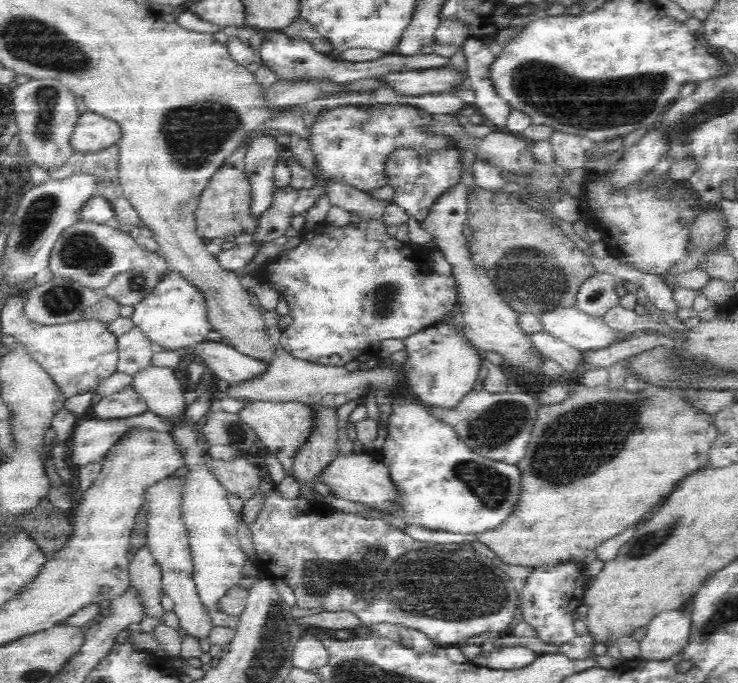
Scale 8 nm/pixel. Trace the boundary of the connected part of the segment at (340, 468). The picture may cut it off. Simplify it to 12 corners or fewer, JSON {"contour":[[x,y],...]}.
{"contour":[[339,453],[314,476],[340,499],[400,516],[388,468]]}

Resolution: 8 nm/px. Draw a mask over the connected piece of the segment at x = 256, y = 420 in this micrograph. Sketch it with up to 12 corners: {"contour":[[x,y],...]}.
{"contour":[[248,400],[237,412],[292,475],[310,407]]}

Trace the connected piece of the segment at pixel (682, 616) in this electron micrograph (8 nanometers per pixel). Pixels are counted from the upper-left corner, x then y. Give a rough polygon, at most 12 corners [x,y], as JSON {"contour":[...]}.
{"contour":[[656,614],[639,642],[640,657],[662,660],[689,643],[692,614]]}

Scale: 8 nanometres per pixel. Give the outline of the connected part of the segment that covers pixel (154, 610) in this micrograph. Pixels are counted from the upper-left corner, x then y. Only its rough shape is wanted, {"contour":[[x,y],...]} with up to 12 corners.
{"contour":[[150,545],[130,552],[130,584],[146,614],[161,618],[161,568]]}

